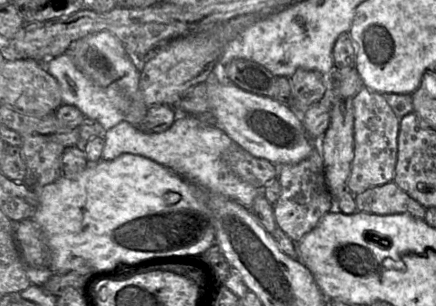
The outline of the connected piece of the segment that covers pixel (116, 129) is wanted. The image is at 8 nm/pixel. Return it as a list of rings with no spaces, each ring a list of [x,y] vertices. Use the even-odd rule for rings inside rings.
[[[178,114],[170,128],[161,133],[143,133],[137,127],[122,121],[106,131],[101,160],[116,159],[122,154],[149,158],[168,168],[190,183],[208,192],[220,194],[250,209],[255,197],[262,191],[240,179],[222,161],[222,153],[234,142],[211,120],[194,115]]]

